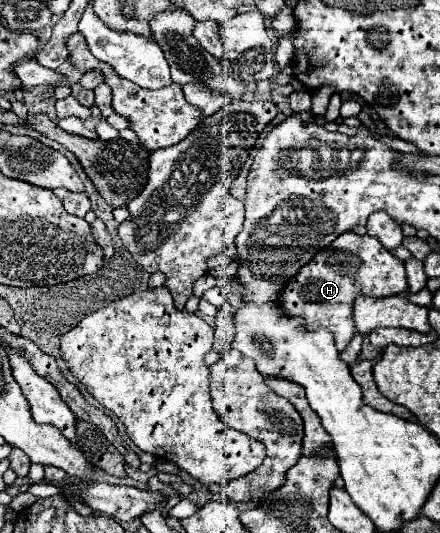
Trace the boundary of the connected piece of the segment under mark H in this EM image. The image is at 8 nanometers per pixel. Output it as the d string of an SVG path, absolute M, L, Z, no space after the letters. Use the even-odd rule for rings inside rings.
M344 232L334 240L330 246L320 250L312 262L308 262L294 280L282 290L282 310L288 312L290 316L302 316L306 320L308 330L318 330L318 328L328 328L334 338L336 338L336 348L342 352L346 348L346 340L350 340L356 334L354 322L352 322L352 304L354 298L364 294L364 296L374 296L374 298L384 298L384 296L396 296L400 292L408 290L406 284L406 272L404 272L404 262L392 256L376 238L372 236L358 236L356 232Z

